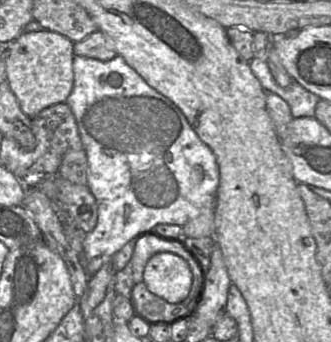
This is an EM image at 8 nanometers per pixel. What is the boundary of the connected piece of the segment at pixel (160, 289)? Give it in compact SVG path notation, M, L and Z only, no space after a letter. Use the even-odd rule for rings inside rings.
M171 252L154 254L147 262L143 281L147 289L169 303L182 302L192 287L188 262Z

